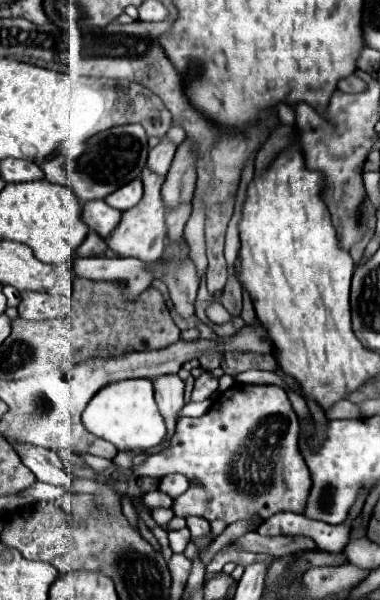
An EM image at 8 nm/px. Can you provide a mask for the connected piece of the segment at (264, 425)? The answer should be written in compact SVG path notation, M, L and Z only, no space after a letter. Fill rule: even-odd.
M235 383L221 393L211 409L201 417L181 417L171 449L149 455L141 465L133 467L133 477L165 477L167 473L183 473L189 481L199 483L199 495L181 495L175 499L173 511L179 517L197 515L207 521L221 519L227 525L235 521L253 521L255 517L267 521L279 511L305 511L311 477L299 453L299 421L287 399L287 393L277 385L243 385Z

